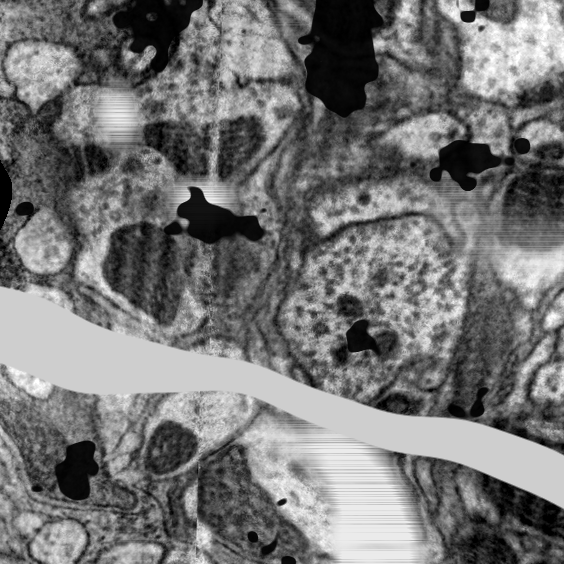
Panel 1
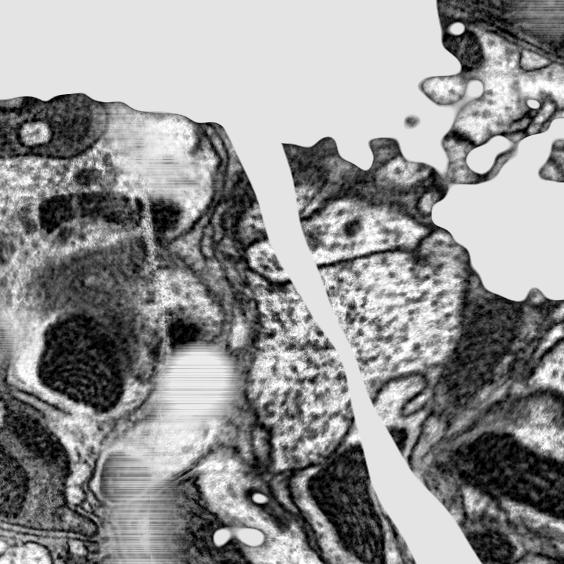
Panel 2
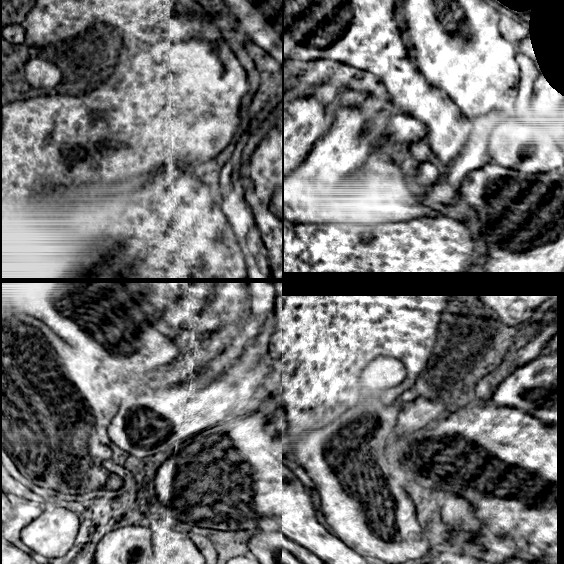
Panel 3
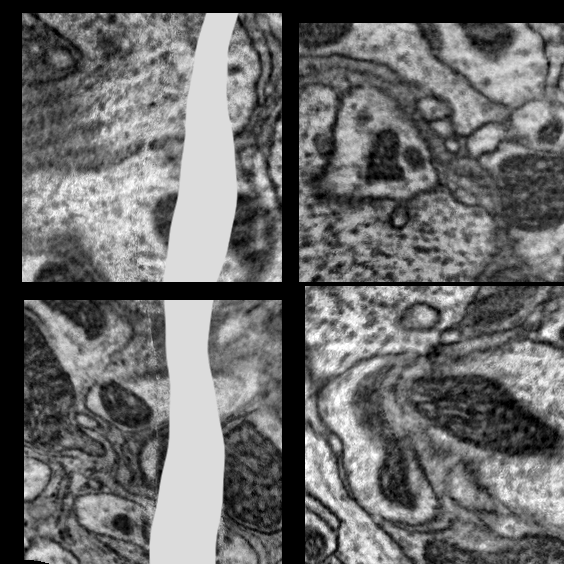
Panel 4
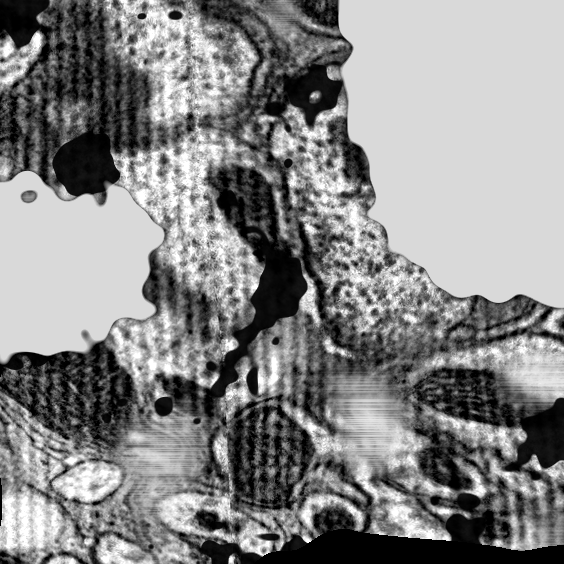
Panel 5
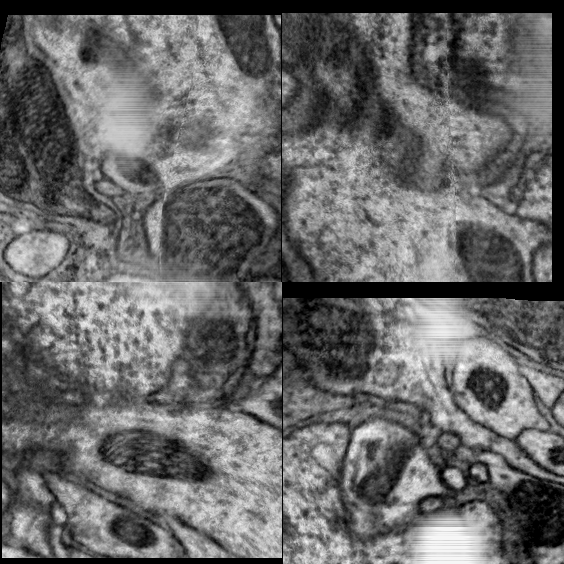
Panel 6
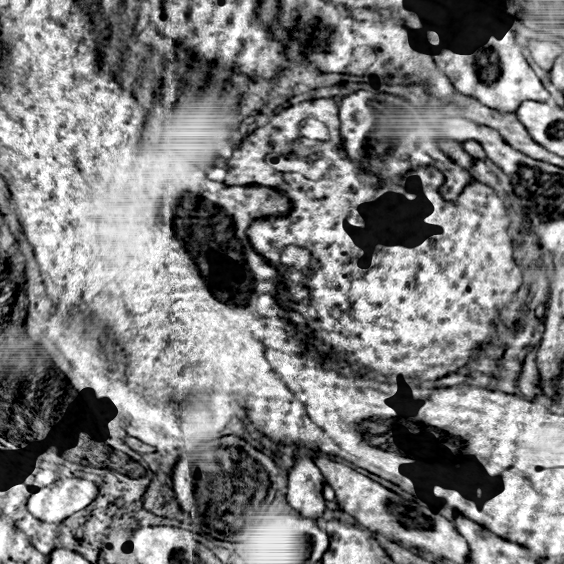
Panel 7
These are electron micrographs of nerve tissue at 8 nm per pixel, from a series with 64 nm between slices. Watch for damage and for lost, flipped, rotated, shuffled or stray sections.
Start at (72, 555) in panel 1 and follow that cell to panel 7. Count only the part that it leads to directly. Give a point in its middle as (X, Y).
(53, 503)

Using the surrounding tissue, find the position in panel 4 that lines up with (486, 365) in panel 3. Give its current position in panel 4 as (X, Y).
(524, 307)

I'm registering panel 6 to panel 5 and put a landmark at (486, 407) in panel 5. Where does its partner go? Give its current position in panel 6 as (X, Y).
(173, 467)

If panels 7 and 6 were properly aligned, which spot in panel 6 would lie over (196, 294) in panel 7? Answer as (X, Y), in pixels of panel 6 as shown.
(222, 63)

